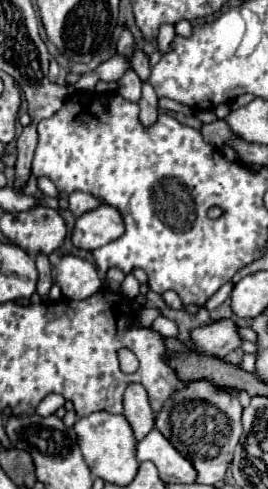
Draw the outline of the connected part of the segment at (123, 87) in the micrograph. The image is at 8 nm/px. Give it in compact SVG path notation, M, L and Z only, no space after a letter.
M127 71L121 79L119 79L119 95L131 103L139 103L141 99L141 79L137 77L135 71Z

